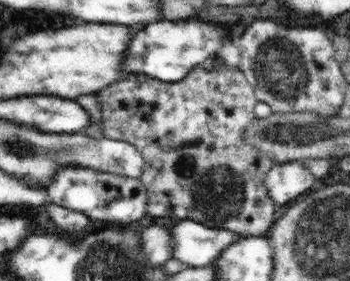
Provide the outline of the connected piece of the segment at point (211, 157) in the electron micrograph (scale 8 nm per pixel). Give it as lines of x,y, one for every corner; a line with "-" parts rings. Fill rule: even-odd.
216,63
216,67
212,71
206,71
200,67
194,68
190,73
178,82
166,83
147,75
126,75
124,79
112,82
104,89
98,90
94,93
95,98
99,101
101,113
101,133
108,139
115,139
116,141
124,141
136,146
136,149
142,154
145,167
143,168
143,175
141,176
142,184
148,191
148,215
156,218
174,218
174,219
191,219
196,223
202,223
206,227
212,229
227,229
242,238
248,238
252,235
264,235
273,223
276,221
274,213
278,208
268,192
264,181
270,169
275,166
276,161
262,151
245,142
243,139
243,131
245,127
254,119
254,107
258,105
254,88
248,83
246,76
238,68
230,68
224,63

